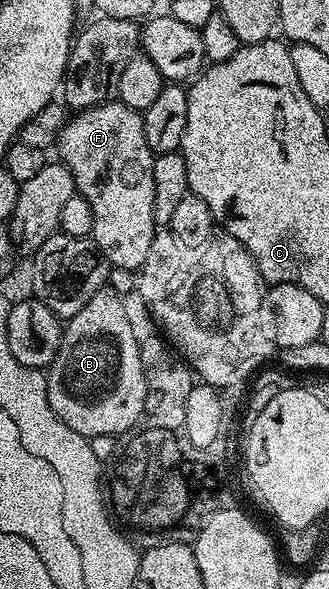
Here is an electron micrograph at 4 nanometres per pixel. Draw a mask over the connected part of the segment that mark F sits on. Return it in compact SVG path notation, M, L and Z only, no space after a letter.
M108 101L90 107L88 111L72 114L66 120L57 142L58 158L73 173L75 190L93 205L93 229L90 238L112 268L138 272L149 257L149 245L157 233L153 217L153 161L156 154L145 141L145 125L140 112L129 109L118 101Z

